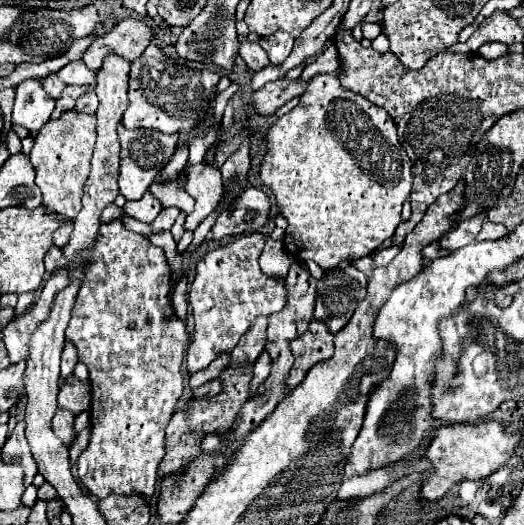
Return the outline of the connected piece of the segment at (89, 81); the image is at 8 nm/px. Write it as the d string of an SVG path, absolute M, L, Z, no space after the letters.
M83 60L69 62L57 74L65 84L73 84L73 86L95 86L97 82L97 70L89 70L83 64Z

